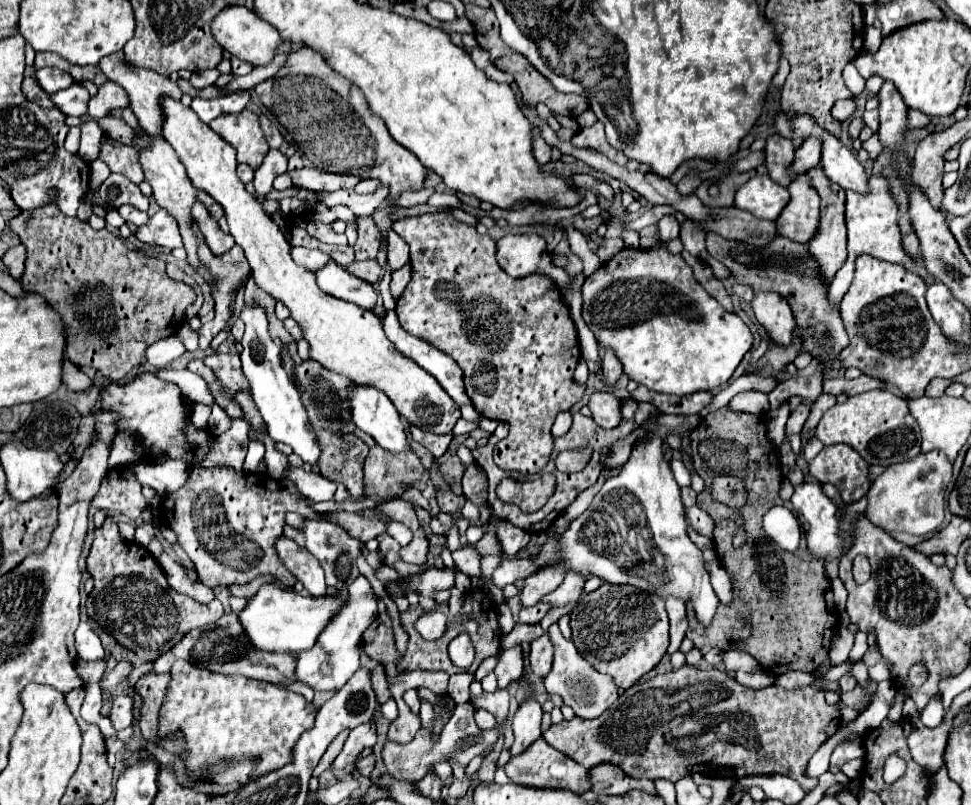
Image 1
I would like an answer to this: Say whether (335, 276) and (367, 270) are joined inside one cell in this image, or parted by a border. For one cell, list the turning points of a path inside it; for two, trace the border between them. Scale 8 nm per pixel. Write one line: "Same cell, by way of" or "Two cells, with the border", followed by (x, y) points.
Two cells, with the border (345, 268), (355, 277), (373, 284)

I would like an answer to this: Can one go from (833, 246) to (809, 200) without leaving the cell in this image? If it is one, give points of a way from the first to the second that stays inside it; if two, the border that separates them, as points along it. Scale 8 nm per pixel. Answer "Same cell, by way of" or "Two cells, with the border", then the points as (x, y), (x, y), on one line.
Two cells, with the border (806, 174), (809, 174), (811, 185), (817, 190), (820, 197), (820, 217), (817, 231), (815, 231), (813, 237), (806, 244)

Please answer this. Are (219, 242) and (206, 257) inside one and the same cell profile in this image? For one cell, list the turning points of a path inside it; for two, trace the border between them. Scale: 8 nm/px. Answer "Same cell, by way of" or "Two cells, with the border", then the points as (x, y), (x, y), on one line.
Two cells, with the border (192, 218), (198, 223), (208, 248), (215, 255), (226, 253), (236, 244)

